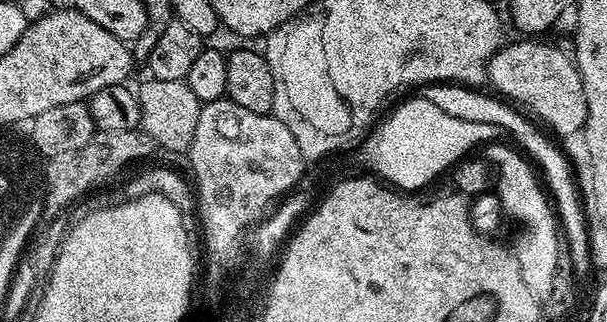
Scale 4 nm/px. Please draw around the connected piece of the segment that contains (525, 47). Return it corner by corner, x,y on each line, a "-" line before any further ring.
544,39
520,40
524,41
509,40
489,59
487,84
492,84
501,98
523,107
529,114
537,113
557,138
572,137
575,133
577,136
586,123
588,108
582,75
575,60
558,46
547,45

